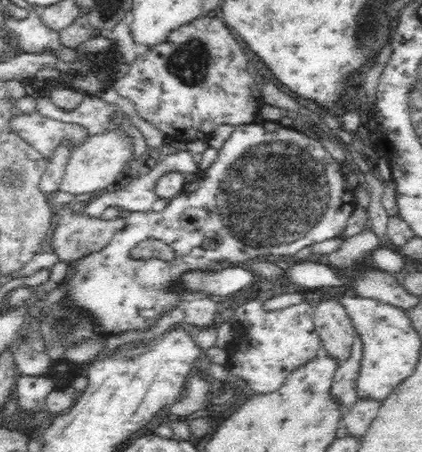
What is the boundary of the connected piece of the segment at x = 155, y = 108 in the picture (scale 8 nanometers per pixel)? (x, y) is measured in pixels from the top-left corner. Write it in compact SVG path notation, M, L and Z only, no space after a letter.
M217 16L197 17L170 32L165 40L151 49L139 51L127 74L113 82L118 94L133 100L138 114L167 136L181 136L183 140L209 139L220 124L239 126L255 122L263 102L259 80L251 70L247 56L233 35L233 31Z

